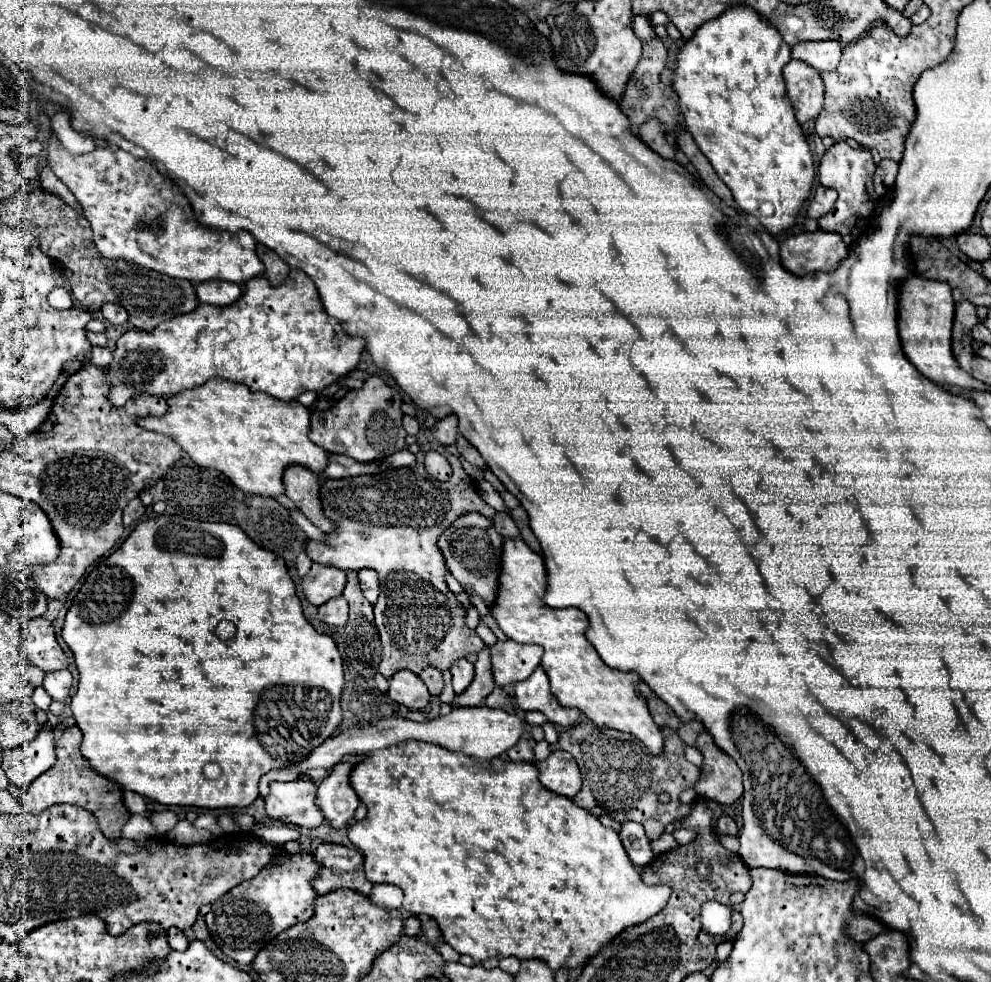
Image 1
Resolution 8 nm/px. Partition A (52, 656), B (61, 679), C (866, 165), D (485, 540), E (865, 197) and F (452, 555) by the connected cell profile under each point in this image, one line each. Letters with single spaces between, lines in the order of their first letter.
A
B
C E
D F

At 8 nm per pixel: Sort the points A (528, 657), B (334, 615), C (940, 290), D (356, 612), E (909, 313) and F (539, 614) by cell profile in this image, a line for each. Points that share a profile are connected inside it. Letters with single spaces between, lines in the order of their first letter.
A
B
C E
D
F

